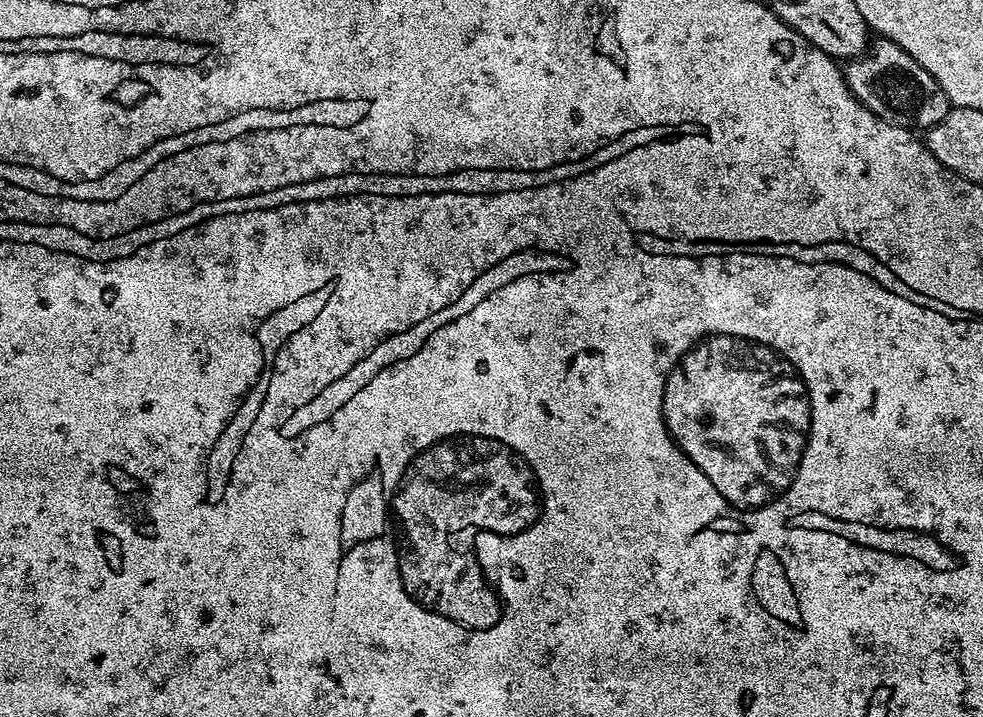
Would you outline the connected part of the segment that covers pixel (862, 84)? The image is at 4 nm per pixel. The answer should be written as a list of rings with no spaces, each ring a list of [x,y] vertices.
[[[883,38],[873,39],[868,51],[847,65],[846,79],[850,90],[858,98],[858,102],[866,106],[866,110],[870,110],[878,118],[888,120],[891,124],[901,124],[909,130],[933,128],[935,124],[942,122],[942,118],[946,118],[950,107],[938,82],[934,82],[934,78],[930,78],[930,74],[926,74],[926,70],[922,70],[922,66],[918,66],[918,62],[914,62],[914,58],[906,54],[906,50],[902,50],[902,46]]]

